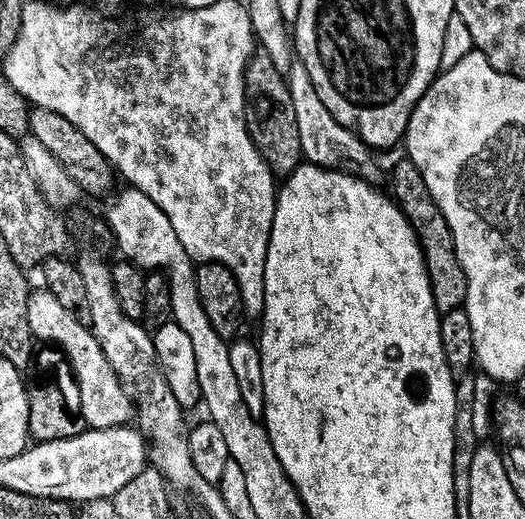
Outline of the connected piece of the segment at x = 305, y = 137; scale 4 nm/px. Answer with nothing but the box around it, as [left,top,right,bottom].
[286,57,384,184]

